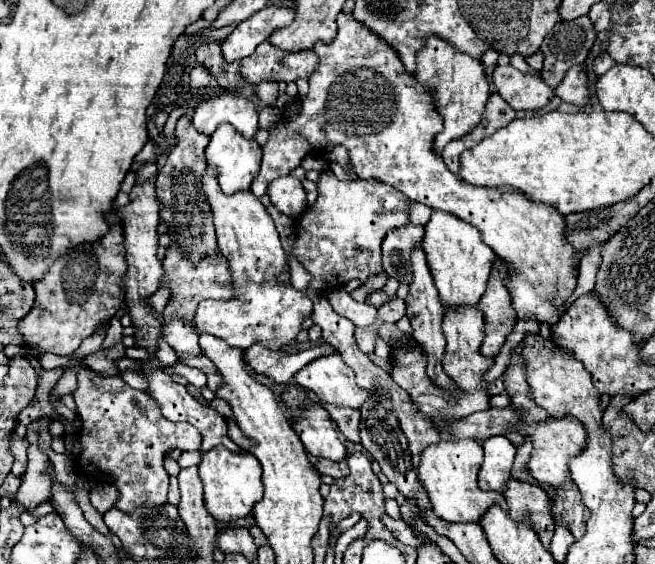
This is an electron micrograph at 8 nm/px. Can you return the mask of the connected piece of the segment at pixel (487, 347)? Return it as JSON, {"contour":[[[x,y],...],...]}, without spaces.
{"contour":[[[495,258],[487,290],[477,304],[483,312],[485,322],[485,340],[481,346],[481,354],[485,354],[487,358],[495,358],[499,354],[507,334],[513,330],[513,324],[517,320],[517,314],[511,306],[511,294],[503,282],[505,276],[505,262],[501,258]]]}

